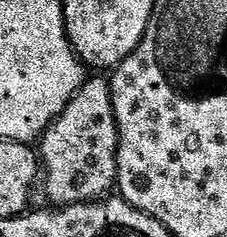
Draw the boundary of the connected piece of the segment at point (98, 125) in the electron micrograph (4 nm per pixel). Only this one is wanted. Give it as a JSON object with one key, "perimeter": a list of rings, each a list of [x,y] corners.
{"perimeter":[[[89,77],[70,101],[64,103],[64,111],[57,115],[38,139],[38,162],[42,167],[42,186],[49,203],[57,207],[74,205],[75,202],[100,200],[117,185],[116,180],[116,117],[112,108],[112,90],[107,77]]]}

